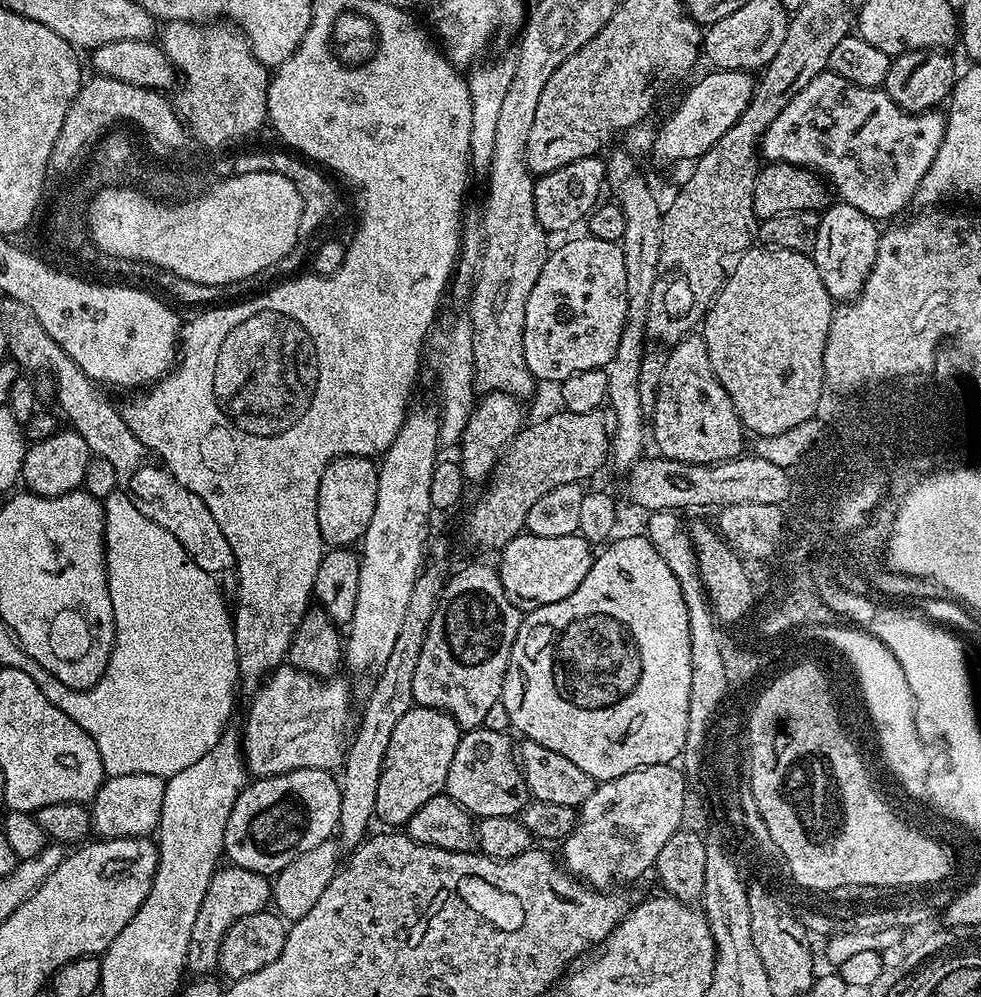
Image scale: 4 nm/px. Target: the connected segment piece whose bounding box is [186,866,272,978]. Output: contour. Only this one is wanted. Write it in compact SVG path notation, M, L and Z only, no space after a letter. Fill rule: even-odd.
M235 866L217 867L216 873L210 878L210 886L206 886L206 898L202 898L202 906L198 906L198 918L194 918L194 930L190 930L190 946L188 947L188 963L186 965L189 973L204 978L212 971L217 971L220 962L220 943L226 938L226 930L238 922L238 918L246 918L246 914L265 911L272 899L272 885L269 877L262 872L237 868Z

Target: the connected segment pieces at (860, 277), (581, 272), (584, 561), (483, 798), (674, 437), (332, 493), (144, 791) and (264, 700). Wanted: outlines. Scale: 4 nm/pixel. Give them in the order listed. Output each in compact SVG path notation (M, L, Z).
M836 202L823 209L818 238L810 255L833 301L854 300L863 290L866 278L876 261L878 242L882 235L881 229L876 228L879 228L877 221L862 214L862 210L854 210L854 206L849 204Z
M581 234L577 240L568 240L561 248L553 247L548 254L546 266L542 266L542 274L538 274L538 282L534 282L534 290L530 290L530 298L526 298L526 318L522 330L522 350L526 358L526 366L537 381L553 380L559 382L570 378L570 374L578 374L578 370L607 369L610 358L614 358L614 350L618 350L618 338L622 338L622 326L626 322L626 262L624 249L617 242L602 242L602 238L594 238Z
M521 534L505 548L499 549L498 556L498 571L506 598L510 598L512 605L518 609L531 610L550 602L562 602L566 594L574 594L582 578L590 574L594 548L579 534L566 538L538 538Z
M483 726L465 731L454 750L454 758L450 758L444 792L473 817L519 817L530 802L528 787L514 755L514 740L512 744L510 737L508 732L486 730Z
M689 334L668 352L666 370L662 370L662 386L658 386L658 398L650 418L650 436L656 439L655 451L659 455L687 464L718 464L722 460L735 460L745 451L746 429L738 418L730 394L726 394L710 366L703 335Z
M343 456L334 458L330 466L322 474L322 482L318 486L318 530L322 534L325 545L352 546L363 541L366 526L370 526L370 518L374 518L376 505L376 474L378 464L375 459L366 456Z
M150 774L109 776L91 801L92 826L104 838L138 836L148 838L159 829L164 780Z
M281 666L269 672L255 689L248 713L244 716L242 751L245 765L253 777L277 776L294 770L317 768L332 772L344 763L344 754L350 743L348 715L352 712L352 692L341 678L321 678L309 672L299 672L291 666Z

